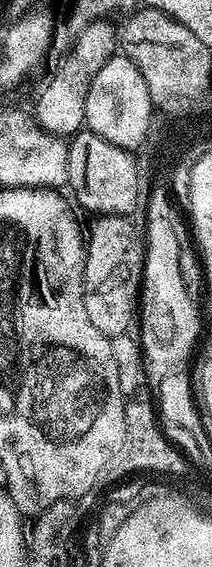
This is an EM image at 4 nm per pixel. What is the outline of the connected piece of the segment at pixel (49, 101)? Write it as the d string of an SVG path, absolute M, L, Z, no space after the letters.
M100 17L84 22L75 39L75 48L63 59L59 67L59 75L52 77L47 88L39 95L33 106L33 114L47 131L55 135L70 137L80 130L85 123L85 97L89 97L89 85L93 85L93 77L101 73L105 61L117 54L119 33L116 24L107 17Z

